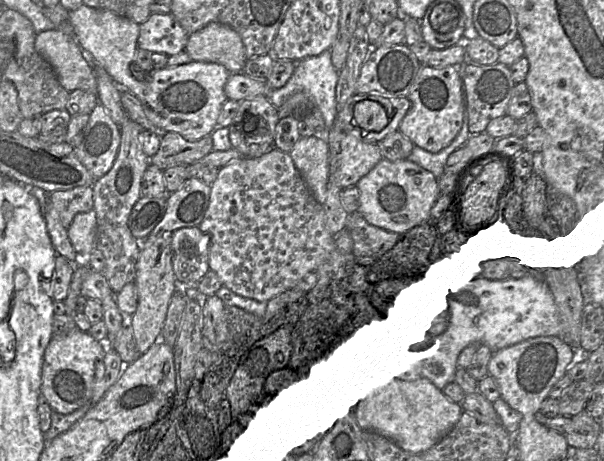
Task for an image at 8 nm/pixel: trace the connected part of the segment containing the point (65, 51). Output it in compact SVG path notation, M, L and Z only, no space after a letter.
M58 29L43 31L36 35L35 49L52 66L68 92L81 89L97 94L93 66L74 37Z

